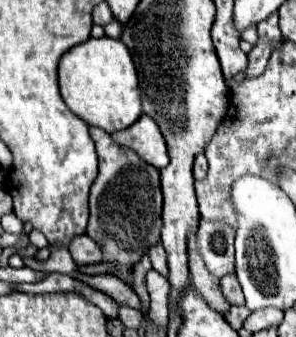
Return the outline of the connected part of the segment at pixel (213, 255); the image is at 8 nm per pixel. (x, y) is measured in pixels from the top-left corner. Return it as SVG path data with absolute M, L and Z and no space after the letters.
M201 221L197 231L197 243L199 243L199 255L207 269L211 269L211 275L221 279L223 275L229 275L235 271L235 233L229 225L213 223L213 221Z

